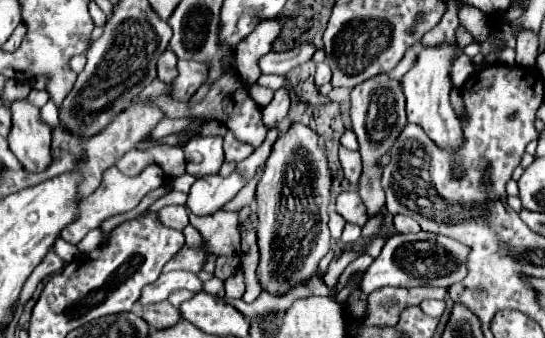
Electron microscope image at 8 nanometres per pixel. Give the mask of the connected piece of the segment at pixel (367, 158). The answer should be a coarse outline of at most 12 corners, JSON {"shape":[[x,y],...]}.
{"shape":[[385,73],[351,91],[363,157],[357,193],[373,217],[385,205],[379,157],[407,125],[399,81]]}

